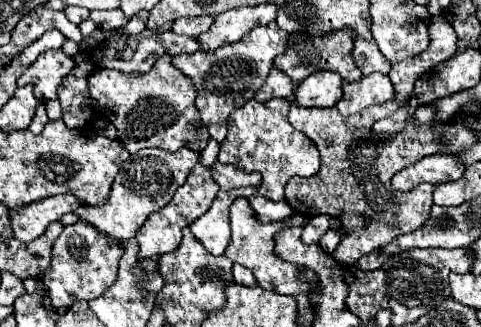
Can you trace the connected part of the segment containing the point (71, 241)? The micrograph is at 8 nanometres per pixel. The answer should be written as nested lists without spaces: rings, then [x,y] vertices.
[[[78,220],[76,224],[66,226],[52,246],[52,260],[42,278],[44,286],[50,292],[52,306],[68,308],[76,300],[94,300],[104,294],[104,290],[116,282],[118,260],[122,254],[122,242],[106,238],[106,234],[98,232],[92,224]]]

